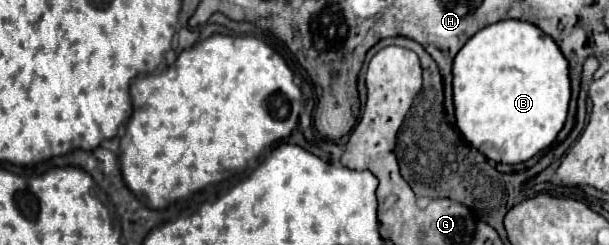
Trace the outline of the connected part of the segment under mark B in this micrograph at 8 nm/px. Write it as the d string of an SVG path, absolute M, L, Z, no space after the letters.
M501 20L471 36L453 60L453 102L459 132L487 158L503 164L527 162L553 144L571 100L569 66L553 38L523 20Z

